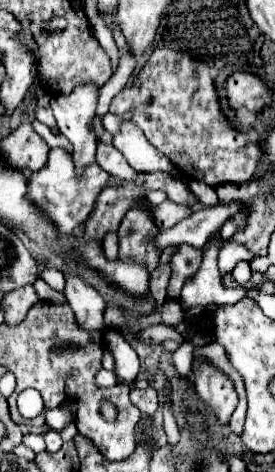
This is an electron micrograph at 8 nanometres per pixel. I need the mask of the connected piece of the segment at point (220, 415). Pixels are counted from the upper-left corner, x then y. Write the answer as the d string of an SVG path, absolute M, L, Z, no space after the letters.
M203 360L195 368L193 378L195 378L195 388L201 402L211 408L211 414L217 418L221 426L227 426L237 406L237 394L235 394L233 382Z

